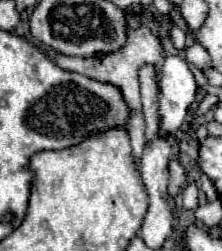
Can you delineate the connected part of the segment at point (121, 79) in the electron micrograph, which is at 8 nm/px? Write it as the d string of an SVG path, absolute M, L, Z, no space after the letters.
M138 25L132 35L128 37L128 43L126 47L122 47L120 51L116 53L108 53L108 55L102 55L102 57L66 57L66 55L52 55L52 61L56 65L60 65L62 69L66 71L76 71L76 73L82 73L86 77L92 77L92 79L98 79L98 81L104 81L104 83L112 83L116 87L122 89L124 93L124 99L128 103L128 107L132 109L130 113L130 121L128 121L128 135L130 135L130 143L132 143L132 157L134 161L138 163L138 159L142 157L142 149L144 149L144 119L142 119L142 105L140 105L140 85L138 85L138 69L144 65L144 63L160 63L162 61L162 55L164 55L164 47L162 47L162 41L158 39L156 33L152 33L146 25Z

